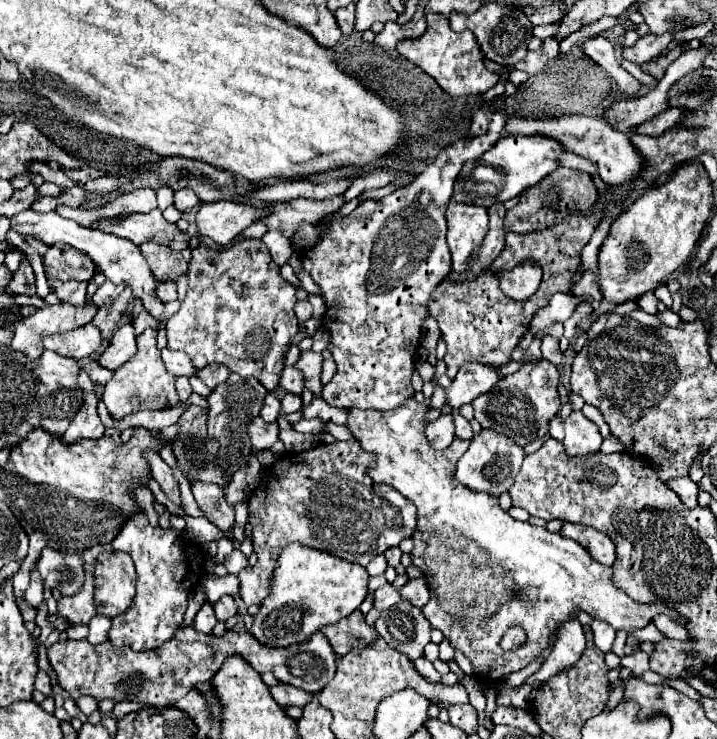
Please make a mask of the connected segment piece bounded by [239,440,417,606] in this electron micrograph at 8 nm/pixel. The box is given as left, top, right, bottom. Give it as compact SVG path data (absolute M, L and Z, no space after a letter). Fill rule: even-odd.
M357 440L317 444L311 450L299 454L283 454L273 466L265 470L265 478L249 494L249 524L253 526L253 548L257 554L257 564L247 566L239 572L241 598L245 606L259 606L271 594L271 580L275 562L281 550L287 544L299 542L307 548L329 552L337 558L367 566L369 560L377 554L383 554L387 548L397 546L403 538L411 536L417 526L417 508L403 494L387 484L377 484L367 474L375 466L375 456L365 452Z

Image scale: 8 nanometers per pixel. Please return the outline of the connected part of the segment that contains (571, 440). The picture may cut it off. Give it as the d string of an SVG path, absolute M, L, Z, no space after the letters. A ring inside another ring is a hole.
M571 412L565 420L563 420L563 428L565 428L565 452L567 456L587 456L587 454L595 454L601 448L601 434L599 428L583 416L583 412Z

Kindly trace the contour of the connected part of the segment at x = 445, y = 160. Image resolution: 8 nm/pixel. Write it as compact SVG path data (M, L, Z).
M479 108L473 114L471 134L467 140L459 140L445 148L433 164L429 164L411 184L397 188L381 200L361 202L349 216L333 218L325 226L329 232L303 254L303 268L311 274L315 284L327 302L323 326L331 334L327 350L333 354L337 374L323 388L323 400L339 408L399 408L409 400L415 390L411 386L411 374L415 370L415 352L421 340L421 328L429 314L429 298L435 286L451 272L451 254L445 242L445 210L453 194L453 184L467 160L477 160L495 146L501 138L505 116L491 108Z

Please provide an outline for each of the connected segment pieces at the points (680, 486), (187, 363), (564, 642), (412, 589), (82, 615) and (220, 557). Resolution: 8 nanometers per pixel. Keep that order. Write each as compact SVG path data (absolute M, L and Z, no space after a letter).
M683 478L683 480L671 480L671 484L667 484L687 508L697 508L697 496L699 496L699 486L691 480L691 478Z
M163 348L161 356L163 356L165 368L171 374L175 374L175 376L193 376L195 374L193 364L185 352L171 352L169 348Z
M569 620L561 626L559 632L559 640L553 646L553 652L549 654L549 658L545 660L545 664L541 666L541 670L533 676L529 676L525 682L533 684L533 682L545 682L547 678L563 672L565 668L571 668L583 654L585 650L585 632L583 626L577 620Z
M425 576L409 580L403 588L401 588L401 598L411 600L411 604L415 604L417 608L423 608L429 600L431 600L431 590L429 584L425 580Z
M85 584L73 598L59 600L59 616L67 618L71 624L87 624L95 616L93 600L85 600Z
M228 539L216 540L218 545L217 555L212 560L213 563L223 563L223 560L233 551L233 545Z

